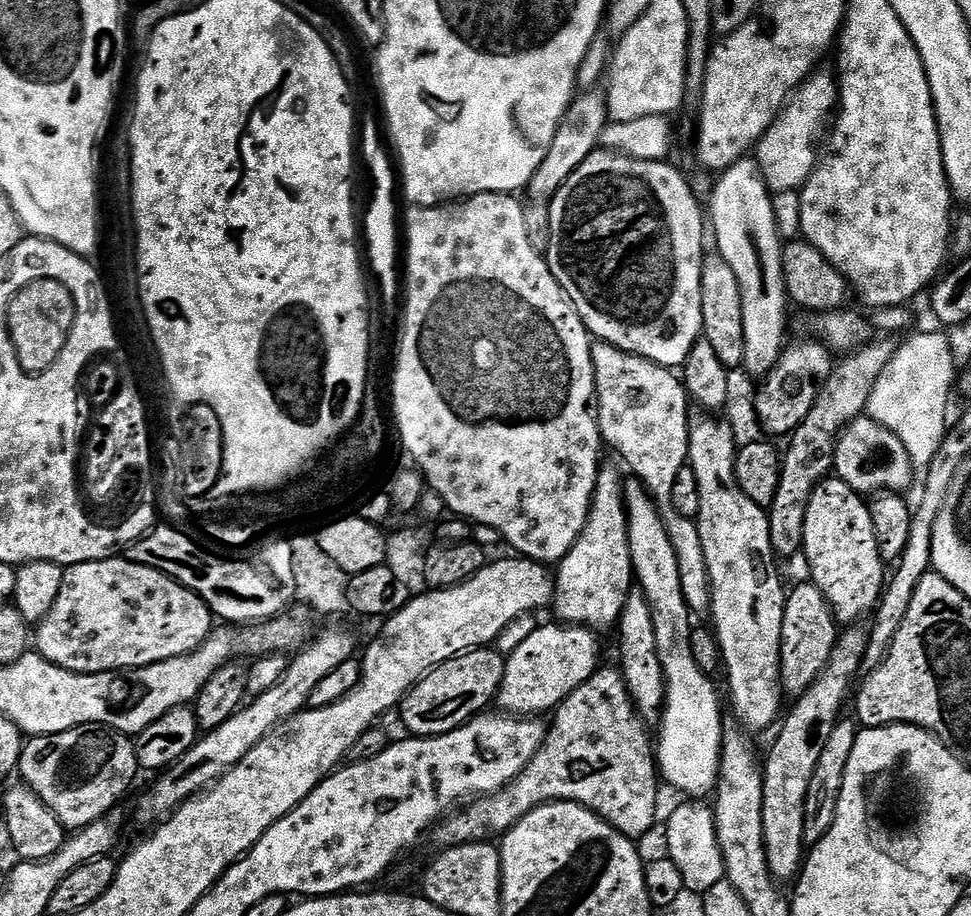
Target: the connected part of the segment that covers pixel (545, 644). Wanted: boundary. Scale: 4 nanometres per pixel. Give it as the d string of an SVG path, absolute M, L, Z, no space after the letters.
M559 623L537 626L534 634L507 656L500 683L498 704L508 714L544 714L560 707L571 692L582 686L598 670L596 659L600 644L591 627L561 626Z

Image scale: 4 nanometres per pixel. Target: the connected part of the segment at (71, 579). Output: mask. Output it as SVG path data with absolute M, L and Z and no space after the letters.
M127 558L95 560L64 568L62 590L50 614L39 621L34 632L34 648L54 666L68 672L123 673L134 668L146 668L151 664L166 662L170 658L188 656L213 631L214 617L197 592L191 592L174 578L142 566Z

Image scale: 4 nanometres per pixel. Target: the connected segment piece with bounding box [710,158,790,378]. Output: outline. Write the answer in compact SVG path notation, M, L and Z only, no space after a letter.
M741 158L729 168L719 173L716 189L712 192L712 212L710 208L710 228L716 231L718 255L730 262L730 270L738 274L738 286L742 294L742 322L746 326L746 354L742 365L743 371L763 378L780 361L780 353L786 347L784 327L788 324L788 293L784 290L784 271L782 270L782 241L776 232L772 196L764 177L760 175L760 166L752 158Z

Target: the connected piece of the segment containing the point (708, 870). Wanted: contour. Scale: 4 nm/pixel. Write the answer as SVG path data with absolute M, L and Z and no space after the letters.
M684 802L668 816L668 852L667 859L673 860L682 874L682 882L689 893L703 894L710 890L715 883L723 881L724 855L716 837L718 821L713 809L704 802Z

